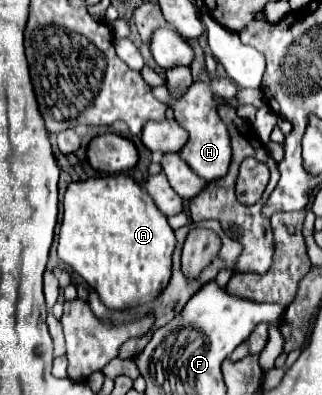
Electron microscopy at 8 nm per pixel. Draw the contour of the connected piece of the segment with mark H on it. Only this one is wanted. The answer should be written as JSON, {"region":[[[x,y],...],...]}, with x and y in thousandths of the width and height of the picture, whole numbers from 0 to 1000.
{"region":[[[665,195],[646,205],[596,210],[590,225],[559,246],[559,256],[547,256],[547,266],[531,266],[553,316],[590,337],[584,362],[559,382],[559,397],[640,458],[671,458],[708,438],[708,418],[720,403],[714,342],[671,271],[677,271],[677,251],[727,251],[733,235],[739,235],[733,210],[714,197]]]}

